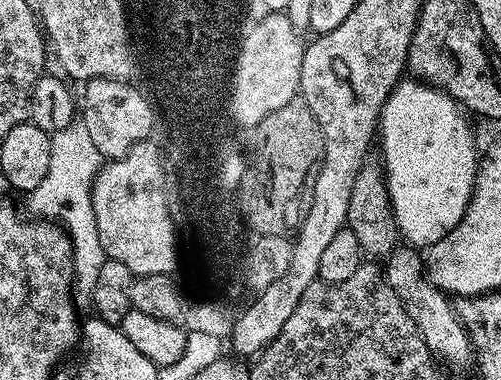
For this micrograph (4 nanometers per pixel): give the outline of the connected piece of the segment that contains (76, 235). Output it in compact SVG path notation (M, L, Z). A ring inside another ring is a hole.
M70 128L54 133L49 143L51 144L51 168L47 176L43 176L43 184L39 184L39 188L28 191L24 195L26 206L24 209L34 219L59 224L68 234L73 245L74 291L78 295L89 296L92 295L95 280L99 277L99 268L103 268L107 260L103 252L103 244L99 244L95 208L91 206L93 182L101 170L103 159L99 148L91 144L91 136L87 136L81 128Z

